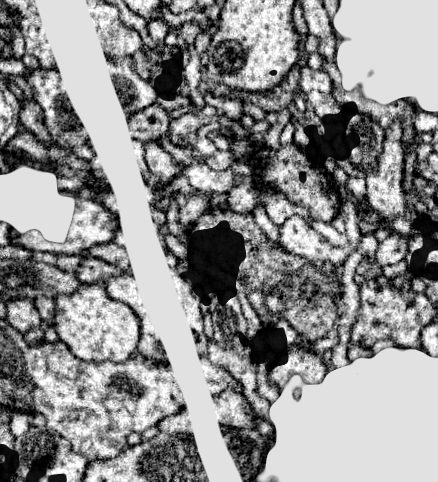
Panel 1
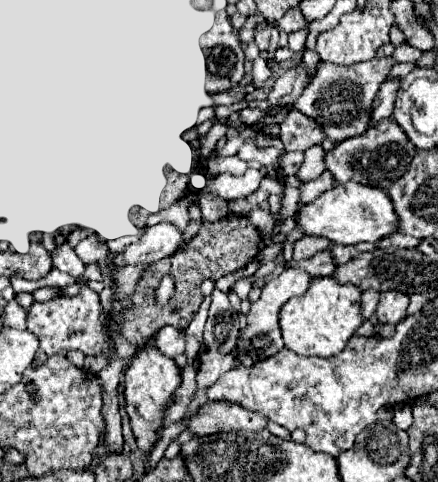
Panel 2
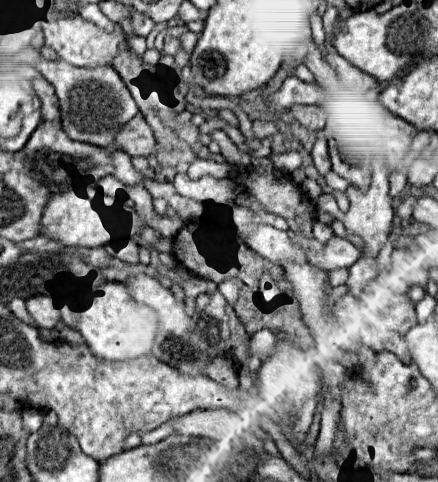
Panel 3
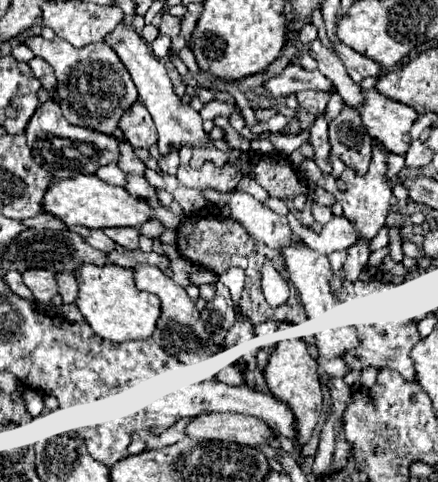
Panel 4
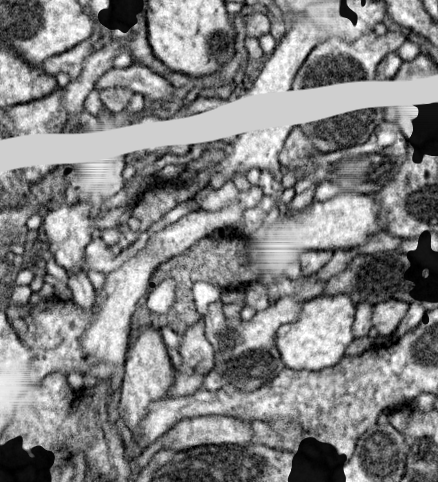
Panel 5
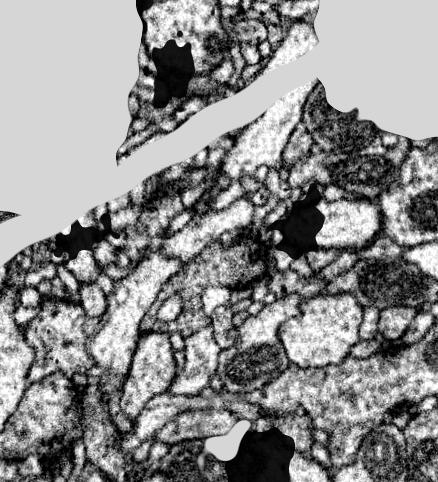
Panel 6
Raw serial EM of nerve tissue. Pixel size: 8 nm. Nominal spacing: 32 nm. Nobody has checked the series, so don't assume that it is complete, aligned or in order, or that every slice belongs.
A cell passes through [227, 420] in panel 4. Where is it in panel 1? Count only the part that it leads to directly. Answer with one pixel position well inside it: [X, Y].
[227, 410]

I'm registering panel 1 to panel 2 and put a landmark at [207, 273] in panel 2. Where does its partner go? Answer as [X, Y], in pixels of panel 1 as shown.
[245, 267]

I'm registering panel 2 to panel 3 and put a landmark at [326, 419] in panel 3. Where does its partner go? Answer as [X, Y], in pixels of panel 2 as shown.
[115, 423]

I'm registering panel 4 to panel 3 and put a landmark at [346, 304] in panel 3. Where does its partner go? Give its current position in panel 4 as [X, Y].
[344, 288]

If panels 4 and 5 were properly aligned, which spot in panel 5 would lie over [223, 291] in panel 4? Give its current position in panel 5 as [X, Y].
[216, 308]

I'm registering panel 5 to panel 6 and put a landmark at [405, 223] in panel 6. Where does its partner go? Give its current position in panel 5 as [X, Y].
[398, 215]

